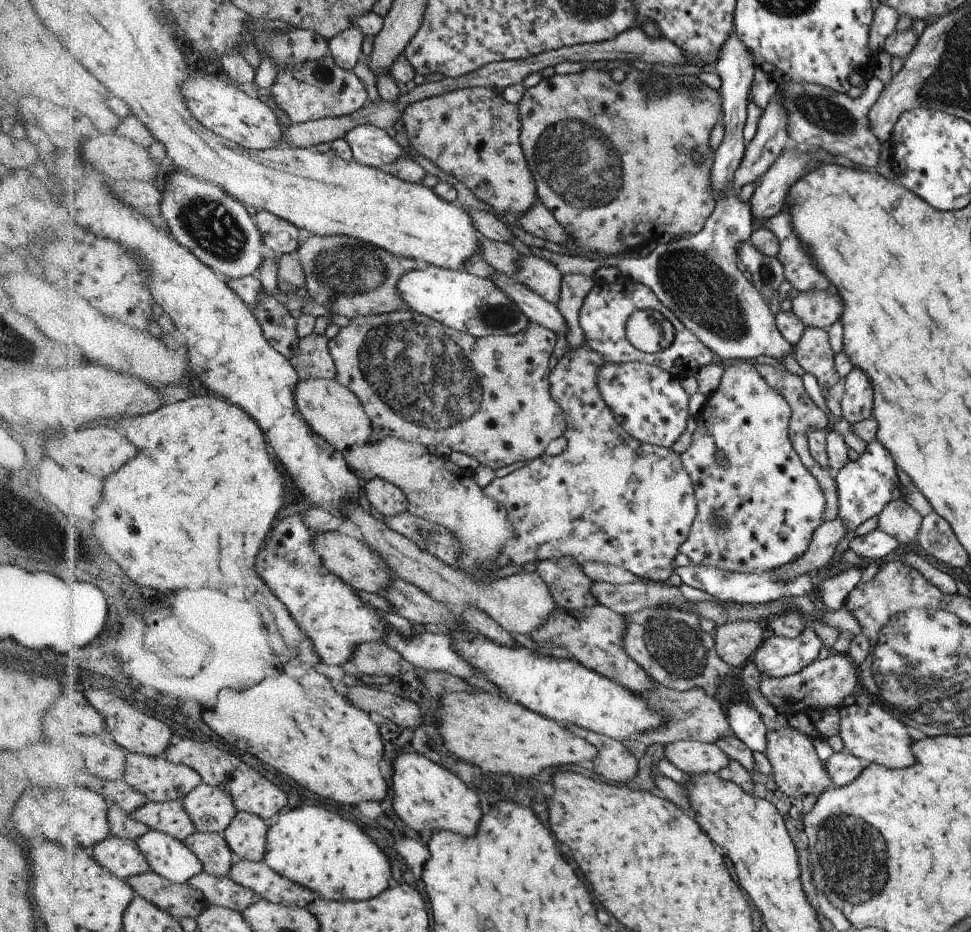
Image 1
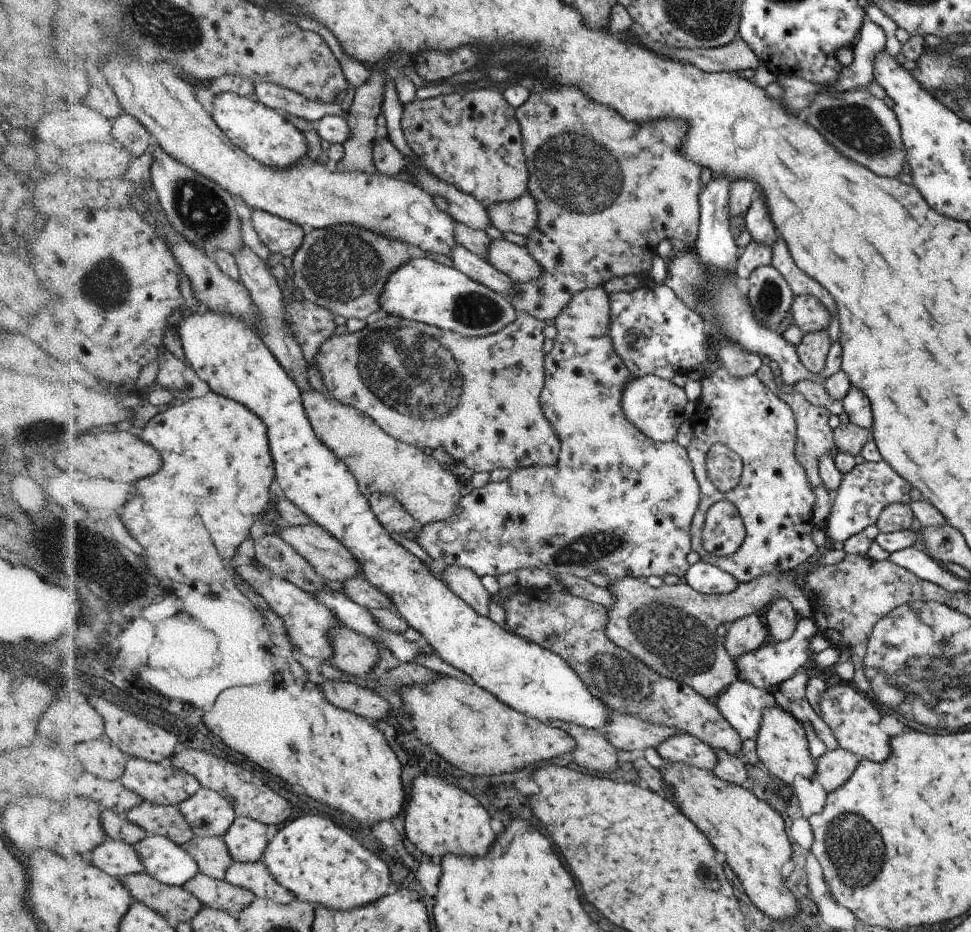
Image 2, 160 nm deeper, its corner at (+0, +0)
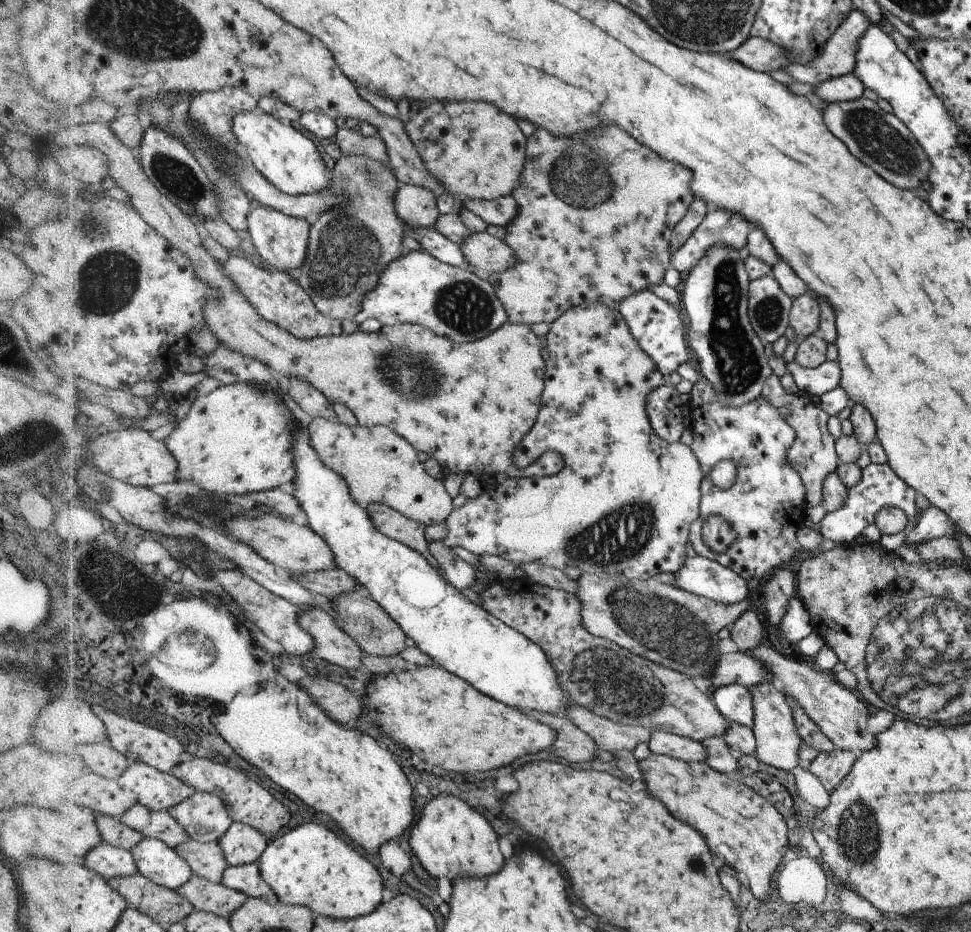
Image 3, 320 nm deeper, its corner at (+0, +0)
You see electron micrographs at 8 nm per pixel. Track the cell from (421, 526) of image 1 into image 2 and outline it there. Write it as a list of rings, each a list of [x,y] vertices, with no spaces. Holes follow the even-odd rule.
[[[603,288],[586,289],[574,295],[569,304],[562,309],[562,312],[555,318],[557,334],[550,344],[550,352],[546,354],[546,384],[541,390],[540,405],[546,420],[550,421],[554,432],[561,441],[561,452],[559,461],[551,467],[524,467],[511,472],[509,479],[500,483],[487,483],[484,487],[473,489],[470,494],[460,497],[460,505],[456,512],[447,519],[431,520],[424,522],[418,539],[420,546],[436,562],[444,564],[457,564],[472,569],[479,577],[485,574],[500,576],[512,570],[521,568],[550,569],[554,575],[574,575],[587,579],[593,574],[600,573],[606,578],[619,581],[623,578],[648,578],[649,576],[670,577],[672,580],[684,577],[688,568],[688,552],[690,552],[690,524],[699,507],[700,489],[698,481],[694,476],[692,461],[688,456],[686,447],[682,447],[674,441],[667,443],[655,442],[648,435],[644,434],[634,423],[631,423],[622,410],[622,400],[625,394],[625,387],[634,378],[622,359],[616,354],[614,343],[609,335],[611,325],[611,304],[609,294]]]

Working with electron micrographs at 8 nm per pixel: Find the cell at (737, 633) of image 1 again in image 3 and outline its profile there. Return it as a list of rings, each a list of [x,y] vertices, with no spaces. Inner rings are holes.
[[[748,608],[734,621],[731,627],[731,638],[743,653],[756,648],[762,642],[764,628],[756,612]]]

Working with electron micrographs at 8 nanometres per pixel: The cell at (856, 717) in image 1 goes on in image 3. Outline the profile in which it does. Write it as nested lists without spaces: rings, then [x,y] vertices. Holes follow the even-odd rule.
[[[758,645],[746,654],[753,659],[758,659],[770,672],[770,677],[784,691],[790,695],[800,708],[820,727],[820,730],[835,744],[838,749],[849,751],[869,751],[877,746],[874,736],[866,730],[868,720],[868,708],[864,701],[858,700],[858,694],[854,690],[847,689],[838,683],[832,672],[814,670],[808,663],[787,659],[770,646]]]

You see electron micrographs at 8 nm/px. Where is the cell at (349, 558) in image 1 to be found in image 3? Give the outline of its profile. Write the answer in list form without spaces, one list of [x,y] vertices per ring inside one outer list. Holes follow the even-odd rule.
[[[258,515],[251,518],[232,518],[227,523],[228,535],[236,537],[242,543],[254,548],[266,560],[274,563],[281,571],[288,574],[307,575],[314,571],[321,571],[336,567],[333,550],[304,520],[294,520],[282,515]]]

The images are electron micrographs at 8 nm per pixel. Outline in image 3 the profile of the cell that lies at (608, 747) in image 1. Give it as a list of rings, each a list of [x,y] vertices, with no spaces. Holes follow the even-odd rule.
[[[526,710],[525,714],[553,727],[557,731],[556,741],[553,742],[550,750],[556,756],[568,760],[568,762],[588,762],[596,759],[595,752],[598,749],[594,740],[585,732],[582,732],[573,722],[570,722],[563,714],[547,713],[542,711]]]

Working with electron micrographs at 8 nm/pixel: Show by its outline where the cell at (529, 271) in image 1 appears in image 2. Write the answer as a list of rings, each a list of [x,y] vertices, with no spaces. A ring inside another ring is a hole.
[[[504,238],[494,239],[485,252],[486,260],[500,272],[506,273],[514,283],[538,278],[541,266],[524,246],[518,246]]]

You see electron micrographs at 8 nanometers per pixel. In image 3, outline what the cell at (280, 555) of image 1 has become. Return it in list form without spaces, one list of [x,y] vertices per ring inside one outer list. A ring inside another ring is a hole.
[[[240,568],[216,571],[212,573],[211,579],[215,579],[223,586],[225,596],[233,601],[237,610],[242,610],[247,614],[256,629],[260,629],[268,638],[282,644],[286,652],[296,656],[314,650],[314,636],[302,628],[299,621],[299,616],[307,611],[306,608],[290,599],[274,594]]]

